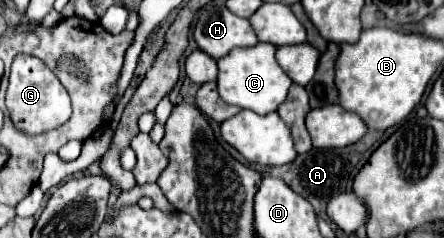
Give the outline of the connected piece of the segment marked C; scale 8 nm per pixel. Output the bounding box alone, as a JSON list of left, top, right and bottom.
[218,43,292,115]

